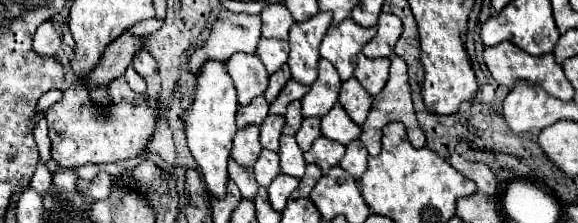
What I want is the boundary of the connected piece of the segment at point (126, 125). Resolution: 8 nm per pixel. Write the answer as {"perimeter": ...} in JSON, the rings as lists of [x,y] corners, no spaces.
{"perimeter":[[[72,86],[64,90],[64,98],[46,112],[46,118],[52,140],[52,158],[62,168],[78,168],[82,164],[106,164],[140,156],[158,128],[160,108],[158,104],[152,104],[148,94],[144,94],[138,104],[122,102],[96,106],[92,104],[88,90]]]}

